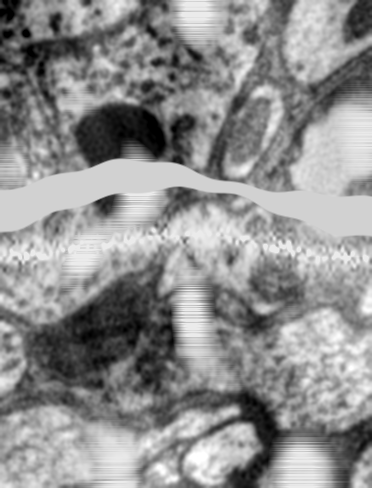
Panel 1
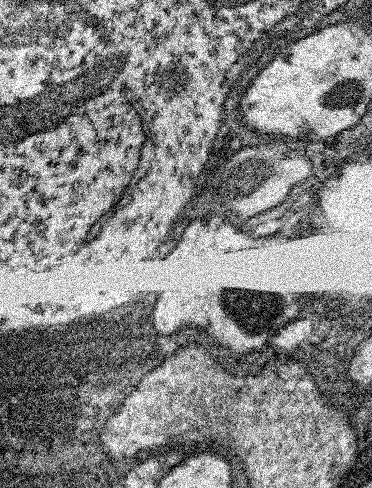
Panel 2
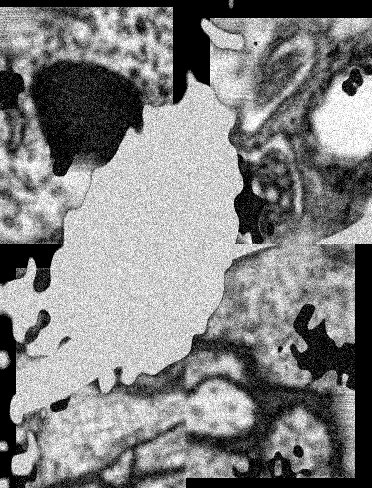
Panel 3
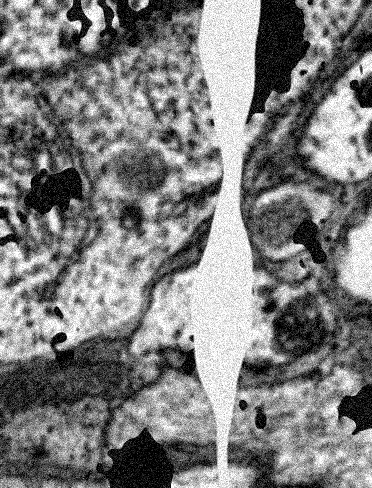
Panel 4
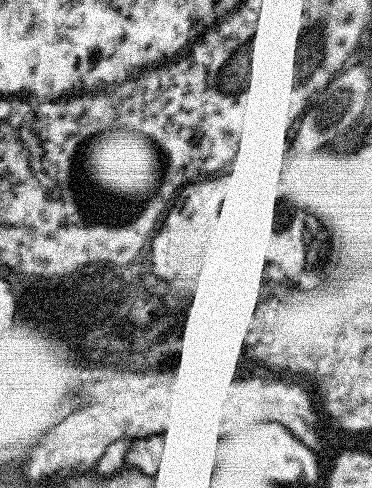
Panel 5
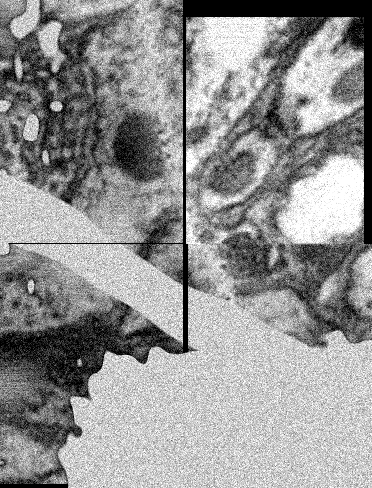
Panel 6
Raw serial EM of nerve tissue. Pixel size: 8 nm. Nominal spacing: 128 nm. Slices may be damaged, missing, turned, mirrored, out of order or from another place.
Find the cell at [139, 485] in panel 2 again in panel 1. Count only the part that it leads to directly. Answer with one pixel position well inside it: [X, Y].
[164, 473]

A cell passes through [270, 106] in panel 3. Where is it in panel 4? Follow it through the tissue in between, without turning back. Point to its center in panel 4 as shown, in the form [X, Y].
[291, 215]

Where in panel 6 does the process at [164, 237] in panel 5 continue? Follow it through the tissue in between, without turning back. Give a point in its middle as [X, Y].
[229, 249]

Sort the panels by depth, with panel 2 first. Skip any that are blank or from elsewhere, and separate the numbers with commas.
2, 4, 6, 1, 3, 5

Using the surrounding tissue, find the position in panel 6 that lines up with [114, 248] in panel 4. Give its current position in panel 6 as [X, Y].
[116, 184]

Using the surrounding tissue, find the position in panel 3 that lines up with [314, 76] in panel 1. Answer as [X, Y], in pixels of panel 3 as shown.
[330, 50]

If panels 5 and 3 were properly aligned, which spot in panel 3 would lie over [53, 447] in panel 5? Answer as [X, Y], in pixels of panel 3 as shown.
[68, 445]

